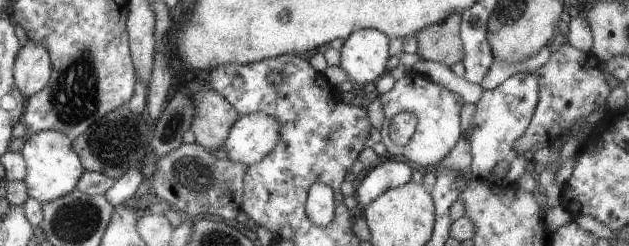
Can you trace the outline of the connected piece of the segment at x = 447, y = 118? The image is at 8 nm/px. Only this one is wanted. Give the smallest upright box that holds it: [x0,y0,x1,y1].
[379,73,464,169]

